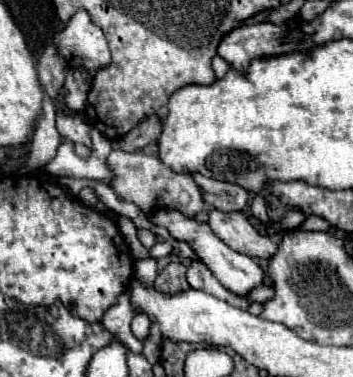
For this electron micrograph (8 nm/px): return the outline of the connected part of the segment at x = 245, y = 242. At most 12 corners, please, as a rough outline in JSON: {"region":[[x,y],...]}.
{"region":[[212,210],[208,224],[240,254],[270,258],[278,236],[260,236],[242,212]]}

